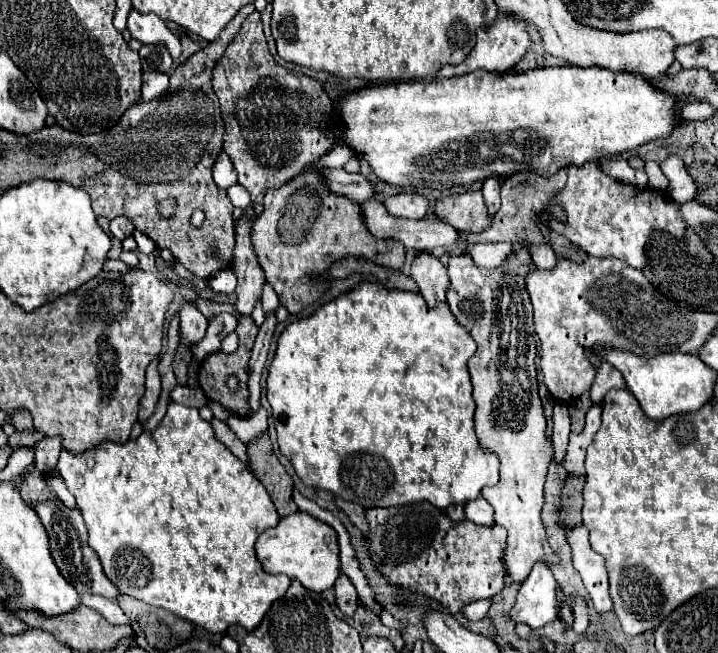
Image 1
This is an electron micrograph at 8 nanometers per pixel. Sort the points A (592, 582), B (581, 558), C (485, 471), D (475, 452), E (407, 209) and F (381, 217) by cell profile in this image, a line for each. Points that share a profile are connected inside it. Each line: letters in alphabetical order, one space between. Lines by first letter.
A B
C D
E
F

